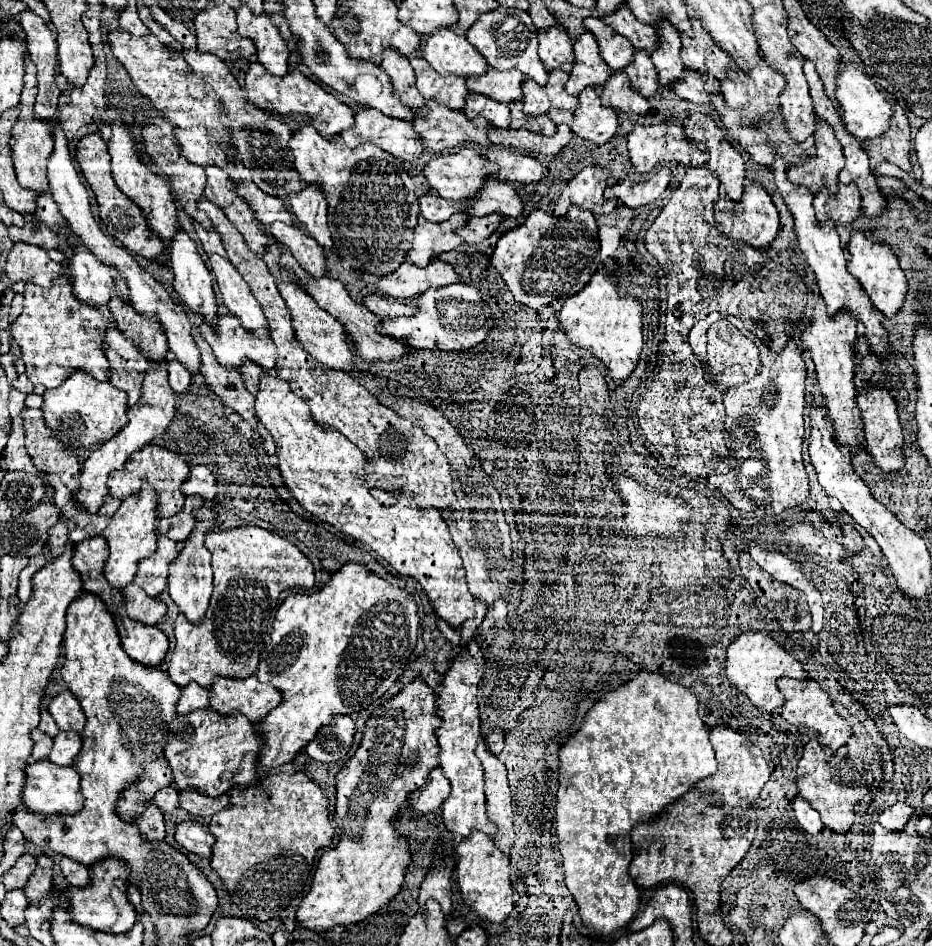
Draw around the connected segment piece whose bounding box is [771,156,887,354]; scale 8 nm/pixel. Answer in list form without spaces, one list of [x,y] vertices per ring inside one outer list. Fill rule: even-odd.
[[[777,156],[777,160],[773,162],[773,176],[775,176],[775,182],[777,182],[777,188],[789,208],[789,212],[793,214],[793,220],[795,220],[795,234],[797,234],[797,244],[803,252],[803,256],[807,258],[807,264],[811,266],[811,270],[815,272],[817,276],[817,284],[821,288],[821,296],[825,298],[827,302],[827,310],[829,310],[829,316],[833,316],[837,310],[841,308],[849,308],[857,320],[861,320],[865,324],[865,336],[873,348],[875,354],[881,354],[887,346],[887,333],[882,326],[881,320],[877,314],[873,314],[873,304],[869,300],[869,296],[865,296],[865,290],[861,288],[861,284],[857,284],[855,276],[851,276],[847,272],[847,260],[845,260],[845,252],[841,248],[841,242],[839,242],[839,234],[835,232],[835,224],[831,220],[825,220],[825,224],[821,224],[817,218],[815,218],[815,212],[813,212],[813,194],[809,192],[809,188],[805,186],[797,186],[793,182],[789,182],[787,178],[787,168],[785,168],[785,162],[781,160],[781,156]]]

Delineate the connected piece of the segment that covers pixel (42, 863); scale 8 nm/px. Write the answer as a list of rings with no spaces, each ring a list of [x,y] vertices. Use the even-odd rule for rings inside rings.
[[[49,856],[37,858],[37,868],[35,868],[33,876],[29,878],[29,882],[25,886],[25,896],[29,898],[29,902],[43,900],[51,892],[51,888],[53,888],[51,868],[53,868],[53,862],[51,862]]]

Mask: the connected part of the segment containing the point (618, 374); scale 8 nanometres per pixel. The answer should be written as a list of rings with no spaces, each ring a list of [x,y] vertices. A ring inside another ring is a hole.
[[[601,268],[597,270],[589,284],[577,292],[577,296],[569,296],[565,298],[563,302],[563,308],[559,312],[559,322],[561,322],[561,330],[567,334],[569,342],[581,346],[581,348],[587,348],[591,350],[599,360],[605,362],[605,366],[609,368],[611,376],[615,380],[625,380],[633,368],[637,366],[637,360],[639,360],[639,352],[641,352],[641,346],[643,346],[643,326],[641,326],[641,302],[637,296],[633,294],[625,294],[621,296],[619,294],[619,284],[615,280],[615,276],[611,276],[611,272],[607,268]]]

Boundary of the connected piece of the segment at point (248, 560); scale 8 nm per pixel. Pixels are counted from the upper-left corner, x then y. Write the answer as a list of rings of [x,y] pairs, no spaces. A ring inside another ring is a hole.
[[[259,526],[207,532],[205,546],[213,556],[211,566],[215,582],[205,620],[191,624],[181,614],[175,620],[177,644],[167,672],[181,688],[191,680],[203,688],[211,688],[215,676],[247,678],[255,672],[265,638],[275,620],[279,594],[295,586],[311,588],[315,582],[309,558],[287,538]]]

